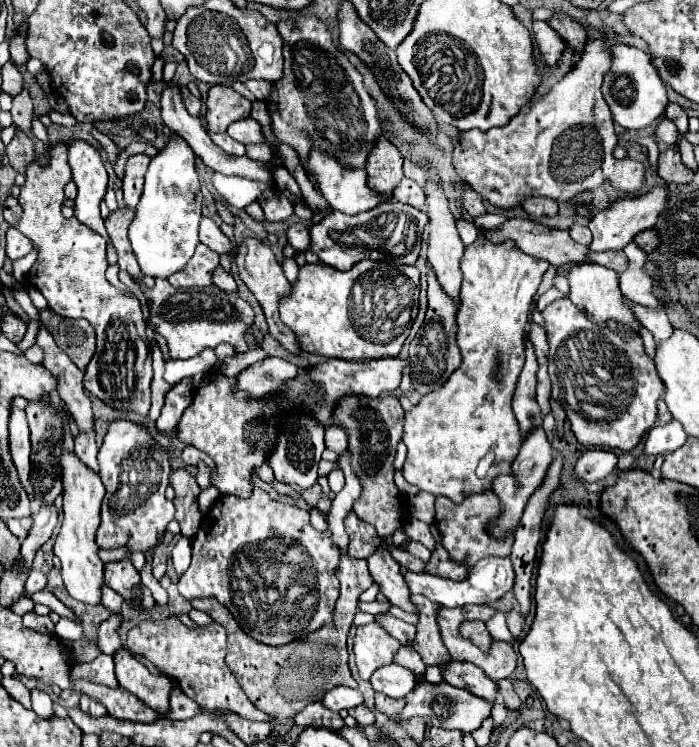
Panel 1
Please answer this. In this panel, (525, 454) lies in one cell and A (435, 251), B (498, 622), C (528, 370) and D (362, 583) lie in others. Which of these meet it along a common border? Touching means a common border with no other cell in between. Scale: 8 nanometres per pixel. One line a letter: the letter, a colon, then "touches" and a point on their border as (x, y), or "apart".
A: apart
B: apart
C: touches (531, 429)
D: apart

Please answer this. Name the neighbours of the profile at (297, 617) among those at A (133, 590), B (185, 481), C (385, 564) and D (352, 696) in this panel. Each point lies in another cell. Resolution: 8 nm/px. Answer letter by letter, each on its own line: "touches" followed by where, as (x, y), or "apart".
A: apart
B: touches (198, 528)
C: apart
D: apart

